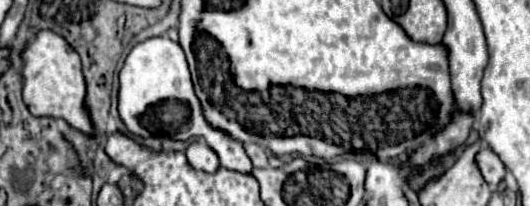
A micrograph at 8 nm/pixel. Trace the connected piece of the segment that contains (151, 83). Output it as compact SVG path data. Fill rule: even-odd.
M150 37L142 43L138 43L130 55L126 57L126 63L120 71L120 91L118 91L118 111L122 121L126 123L128 131L140 137L150 135L172 135L174 139L188 141L192 137L202 137L220 157L220 165L238 173L250 173L252 163L250 157L244 153L242 143L230 139L228 135L222 135L222 131L214 131L204 119L202 109L198 103L198 97L194 95L190 71L186 65L186 57L182 47L164 37ZM166 103L182 103L188 109L188 117L176 115L174 107L166 107ZM150 113L150 119L144 119L144 115Z

